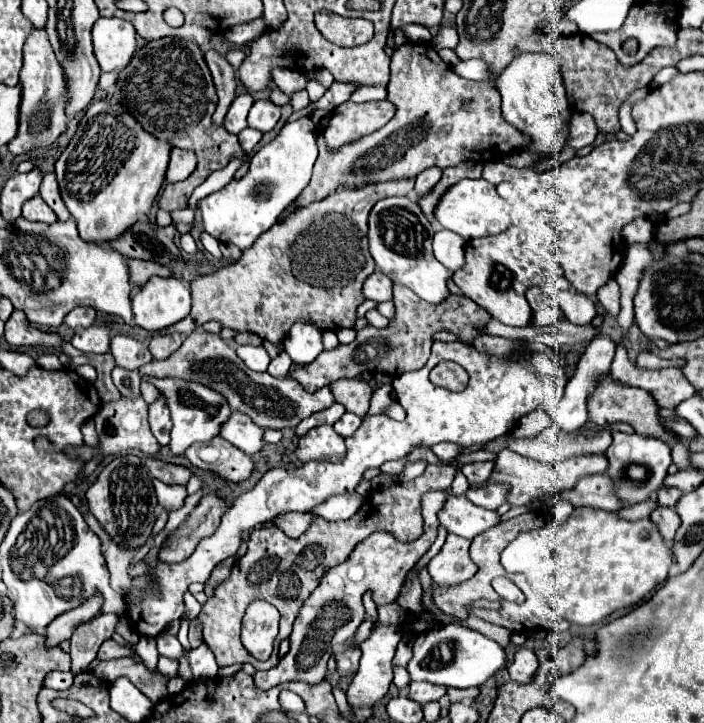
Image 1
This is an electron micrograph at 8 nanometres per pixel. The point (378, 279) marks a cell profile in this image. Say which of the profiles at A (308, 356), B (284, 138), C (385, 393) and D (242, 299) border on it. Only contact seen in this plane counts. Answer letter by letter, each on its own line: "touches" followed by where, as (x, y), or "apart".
A: apart
B: apart
C: apart
D: touches (364, 282)

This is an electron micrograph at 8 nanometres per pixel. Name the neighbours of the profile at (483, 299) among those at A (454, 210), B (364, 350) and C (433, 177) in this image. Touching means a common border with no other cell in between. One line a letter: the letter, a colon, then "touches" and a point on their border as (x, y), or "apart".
A: touches (488, 236)
B: touches (478, 306)
C: apart

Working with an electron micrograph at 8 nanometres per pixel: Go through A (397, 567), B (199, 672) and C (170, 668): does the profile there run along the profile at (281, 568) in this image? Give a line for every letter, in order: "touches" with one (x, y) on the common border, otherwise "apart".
A: touches (364, 540)
B: touches (213, 653)
C: apart

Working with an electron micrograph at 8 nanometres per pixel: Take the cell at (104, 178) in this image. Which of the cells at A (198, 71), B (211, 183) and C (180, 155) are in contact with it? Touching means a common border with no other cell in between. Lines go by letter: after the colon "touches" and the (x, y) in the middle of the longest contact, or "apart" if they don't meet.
A: touches (141, 124)
B: apart
C: touches (168, 163)

